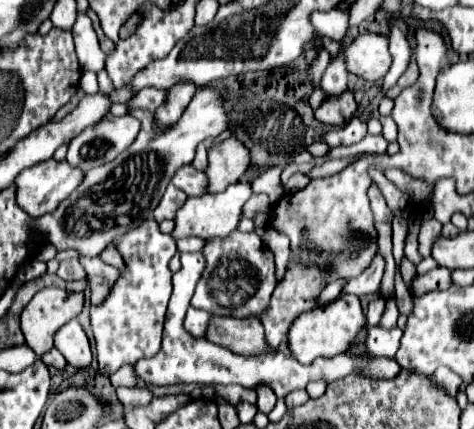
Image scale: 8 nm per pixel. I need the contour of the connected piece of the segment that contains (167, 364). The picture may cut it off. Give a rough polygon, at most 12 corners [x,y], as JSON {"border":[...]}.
{"border":[[182,253],[162,349],[136,373],[154,385],[258,385],[278,399],[358,371],[348,355],[302,365],[236,355],[184,331],[206,265]]}

